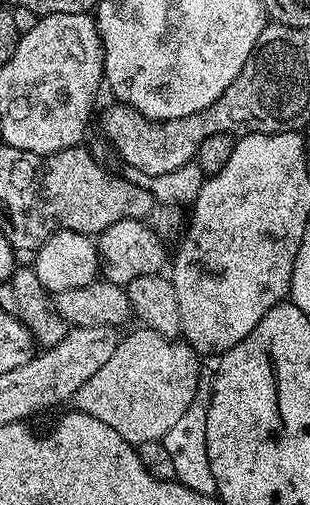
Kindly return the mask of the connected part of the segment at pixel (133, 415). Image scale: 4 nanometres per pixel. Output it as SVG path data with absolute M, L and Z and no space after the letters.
M128 329L128 334L120 337L117 348L113 348L113 356L109 356L109 361L95 373L93 380L81 384L73 399L78 413L109 424L121 440L133 447L146 441L163 441L169 428L185 416L201 375L200 355L186 341L163 337L155 330L138 329Z

